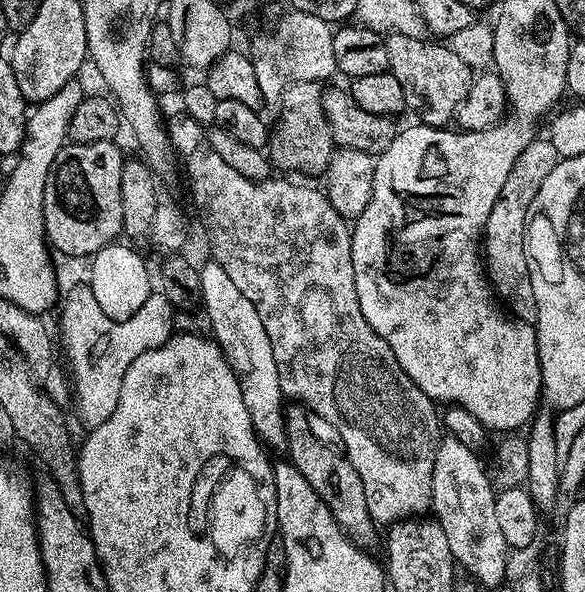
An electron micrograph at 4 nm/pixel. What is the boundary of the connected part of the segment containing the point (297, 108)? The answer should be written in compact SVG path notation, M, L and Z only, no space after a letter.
M319 80L292 81L280 96L280 122L274 125L274 136L266 150L277 170L289 169L292 173L322 175L334 152L332 128L322 107L322 85Z

